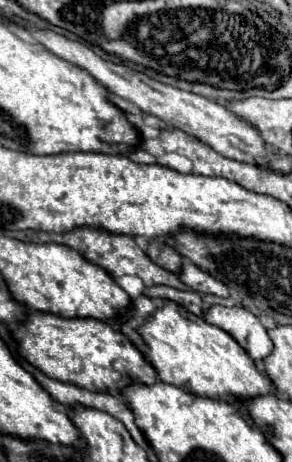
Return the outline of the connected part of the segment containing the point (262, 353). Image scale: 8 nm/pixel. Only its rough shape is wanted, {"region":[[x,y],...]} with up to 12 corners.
{"region":[[212,305],[204,319],[254,359],[272,351],[260,319],[244,307]]}

